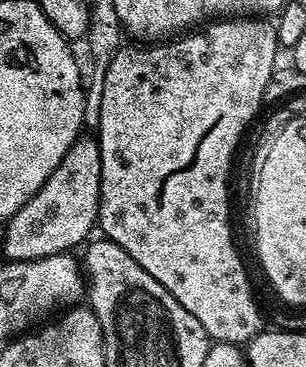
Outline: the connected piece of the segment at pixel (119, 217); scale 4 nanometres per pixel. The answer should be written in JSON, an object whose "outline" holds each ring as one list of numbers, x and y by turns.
{"outline":[[262,16,228,18,211,21,177,40,166,40,161,44,130,45,134,46,120,46,115,58,108,64,107,75,104,76,100,120,96,129,100,148,100,204,97,225,100,230,102,226,103,232,106,233,103,235,109,241,120,244,120,248,124,248,124,252,128,252,128,256,132,256,132,260,136,260,136,264,140,264,140,268,144,268,148,276,152,276,152,280,164,284,164,288,168,288,168,292,172,292,172,296,176,296,176,300,184,304,184,308,188,308,188,312,192,312,196,320,200,320,209,338,214,342,245,344,263,330,264,322,261,312,258,311,258,302,254,299,254,290,250,287,250,278,246,275,246,266,234,247,233,236,230,235,230,161,234,158,234,149,237,148,246,125,257,116,258,109,264,106,263,94,274,74,280,53,278,27,273,21]]}

